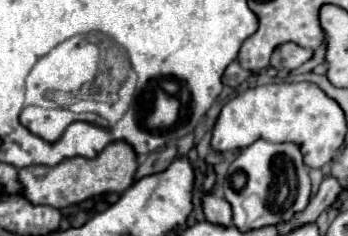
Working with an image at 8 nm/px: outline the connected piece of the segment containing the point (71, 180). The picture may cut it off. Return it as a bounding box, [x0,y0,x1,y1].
[17,142,137,210]

